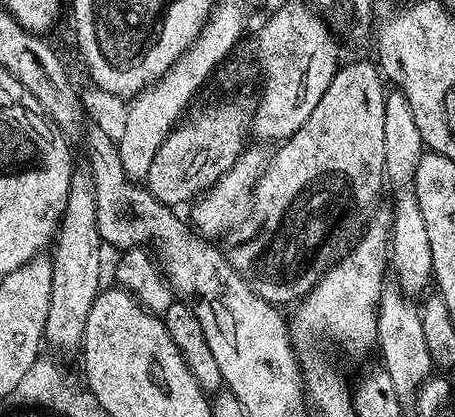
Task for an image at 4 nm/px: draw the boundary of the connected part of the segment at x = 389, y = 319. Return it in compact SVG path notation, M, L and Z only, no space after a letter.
M395 284L384 285L379 297L379 319L377 320L377 336L379 340L377 343L377 354L383 357L381 369L389 372L389 377L393 380L393 388L396 390L400 400L414 399L420 384L426 378L432 377L433 374L433 363L429 356L429 348L425 344L425 332L421 328L421 312L416 303L414 306L411 302L414 301L410 297L405 296L398 285Z

